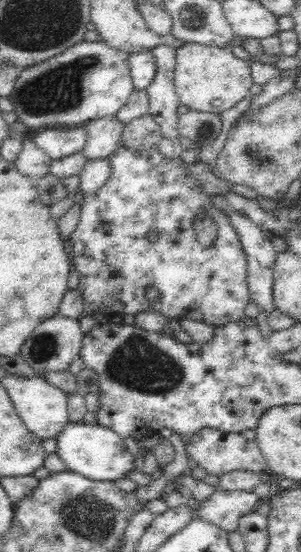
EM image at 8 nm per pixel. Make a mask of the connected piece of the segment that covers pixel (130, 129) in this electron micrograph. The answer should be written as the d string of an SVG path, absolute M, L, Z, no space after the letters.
M148 112L125 123L122 131L121 147L132 151L140 151L157 147L163 139L160 125Z

